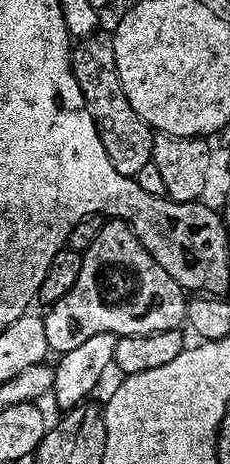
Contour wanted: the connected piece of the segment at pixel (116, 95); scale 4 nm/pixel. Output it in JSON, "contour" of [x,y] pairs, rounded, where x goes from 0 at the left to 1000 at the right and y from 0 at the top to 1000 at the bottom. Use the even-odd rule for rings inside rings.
{"contour":[[[422,67],[352,80],[309,99],[309,110],[322,170],[339,170],[365,233],[391,239],[391,256],[409,256],[426,300],[443,300],[443,317],[461,317],[461,336],[478,351],[496,351],[496,369],[513,369],[513,377],[591,384],[600,369],[661,347],[670,280],[617,259],[600,239],[583,239],[583,231],[565,231],[565,213],[548,213],[530,196],[513,144],[496,136],[483,69]]]}

